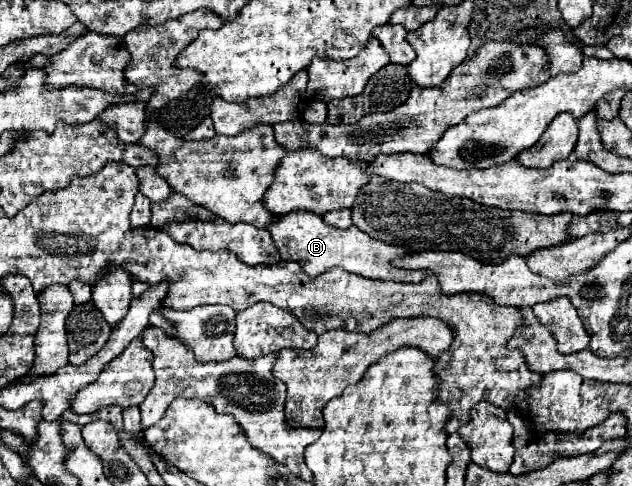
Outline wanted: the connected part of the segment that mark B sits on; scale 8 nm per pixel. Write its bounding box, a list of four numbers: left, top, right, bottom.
[267,210,429,282]

